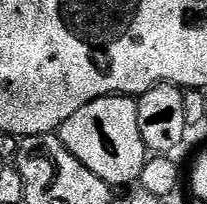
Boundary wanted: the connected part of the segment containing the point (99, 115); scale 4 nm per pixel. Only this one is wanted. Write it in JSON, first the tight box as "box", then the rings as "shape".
{"box":[59,96,147,186],"shape":[[[104,96],[83,110],[75,110],[67,122],[59,129],[63,146],[91,170],[103,182],[111,186],[129,184],[140,181],[141,171],[147,159],[147,149],[143,142],[143,134],[139,134],[139,114],[137,102],[131,96]]]}

